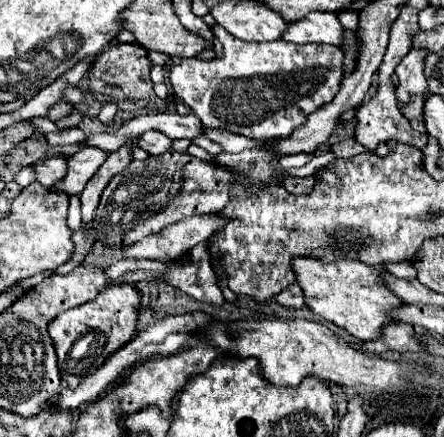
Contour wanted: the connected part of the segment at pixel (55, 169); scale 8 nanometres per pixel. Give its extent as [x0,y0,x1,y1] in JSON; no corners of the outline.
[36,158,68,188]

